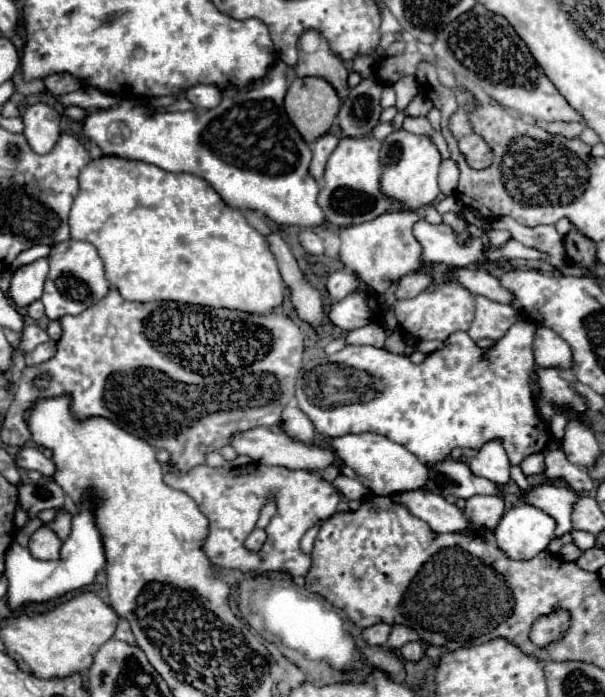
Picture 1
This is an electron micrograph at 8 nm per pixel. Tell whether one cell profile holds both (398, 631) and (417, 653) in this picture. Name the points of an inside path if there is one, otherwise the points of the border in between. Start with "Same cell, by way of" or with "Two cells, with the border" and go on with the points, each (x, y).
Two cells, with the border (399, 652), (400, 649), (404, 645), (407, 645), (409, 642), (420, 641)

